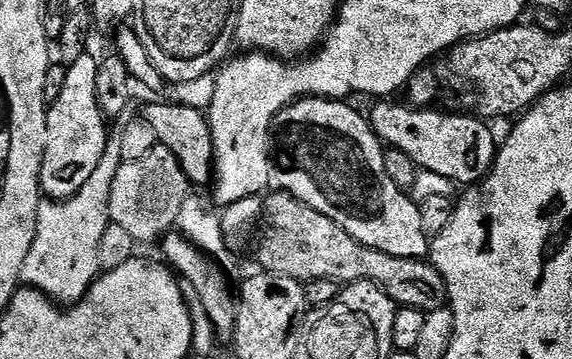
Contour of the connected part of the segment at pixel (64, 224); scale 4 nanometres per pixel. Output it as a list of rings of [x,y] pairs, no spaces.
[[[117,137],[107,138],[100,165],[96,165],[92,177],[84,181],[80,190],[69,199],[43,201],[38,206],[36,237],[22,266],[23,284],[46,292],[55,301],[77,301],[86,296],[86,290],[100,274],[100,237],[104,237],[104,229],[111,222],[112,181],[116,181],[116,173],[122,165],[120,141]]]

